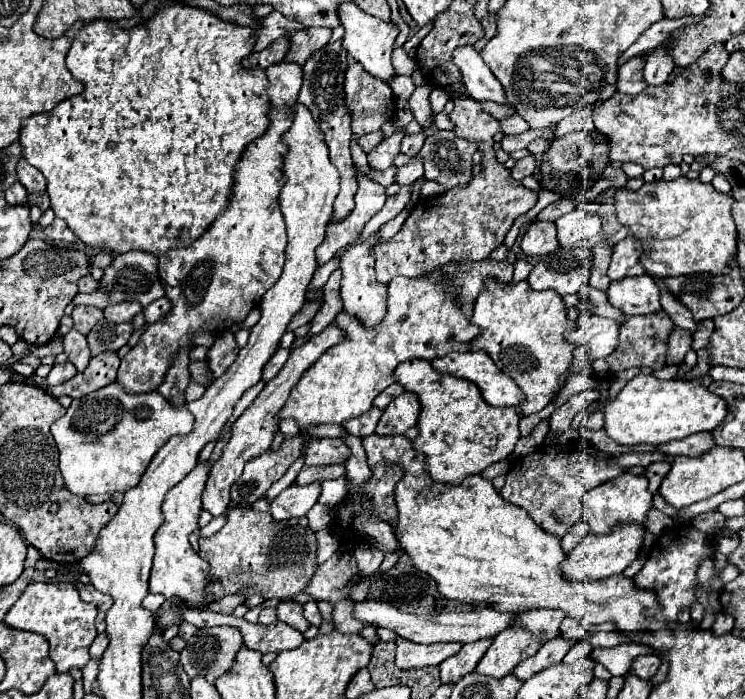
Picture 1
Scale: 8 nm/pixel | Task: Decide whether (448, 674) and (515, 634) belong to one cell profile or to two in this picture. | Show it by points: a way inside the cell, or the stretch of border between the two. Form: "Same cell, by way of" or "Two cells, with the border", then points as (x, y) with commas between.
Two cells, with the border (475, 671), (477, 664), (479, 664), (481, 658), (487, 653), (489, 646), (493, 643), (493, 638)

